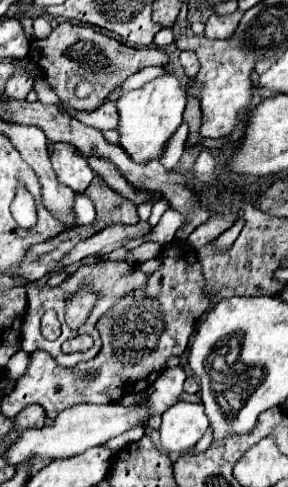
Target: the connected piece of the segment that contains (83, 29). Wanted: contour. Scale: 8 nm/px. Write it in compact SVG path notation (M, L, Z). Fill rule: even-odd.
M61 22L57 28L53 28L49 38L45 40L33 40L29 44L29 58L39 66L47 84L59 96L61 102L65 102L75 110L87 110L87 112L97 108L101 100L109 96L109 92L119 88L119 84L137 70L145 66L167 64L167 54L159 48L135 48L105 34L99 34L89 26L79 26L71 22ZM79 78L91 78L91 82L95 82L95 90L91 96L75 98L73 90Z

